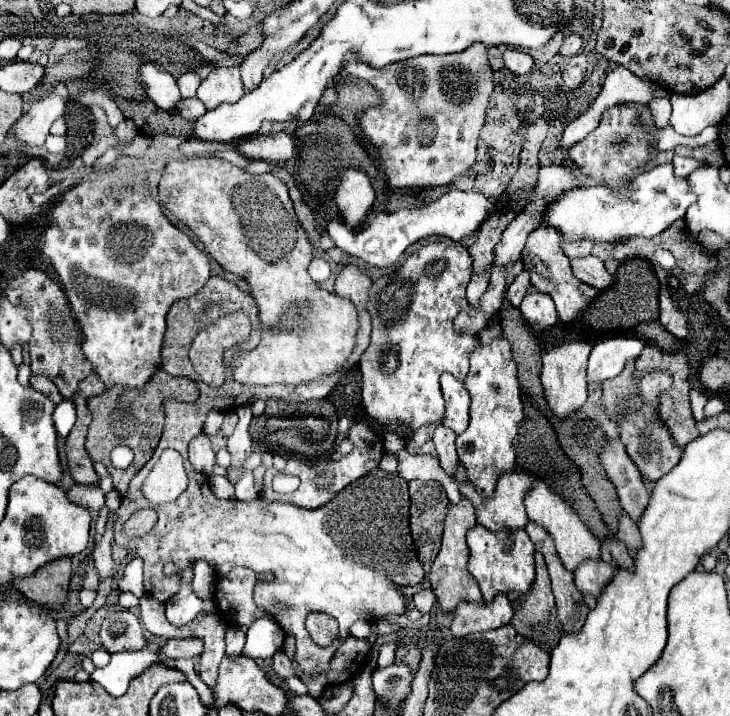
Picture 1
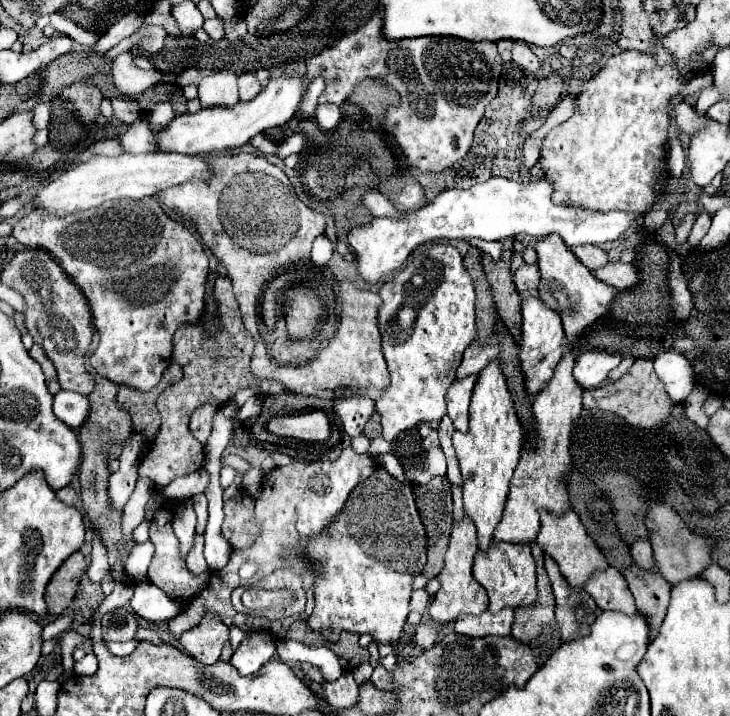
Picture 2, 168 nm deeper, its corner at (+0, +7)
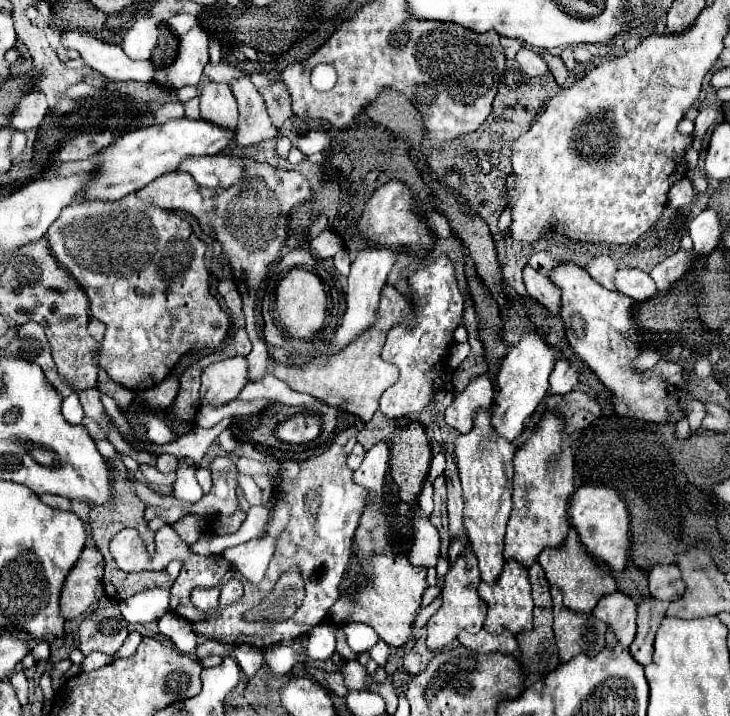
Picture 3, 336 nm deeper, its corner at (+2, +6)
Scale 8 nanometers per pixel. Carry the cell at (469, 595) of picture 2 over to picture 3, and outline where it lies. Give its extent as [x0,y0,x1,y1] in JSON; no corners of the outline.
[426,547,486,651]

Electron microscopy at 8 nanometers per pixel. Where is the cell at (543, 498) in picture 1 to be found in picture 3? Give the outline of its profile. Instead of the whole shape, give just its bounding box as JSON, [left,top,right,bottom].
[540,527,618,615]

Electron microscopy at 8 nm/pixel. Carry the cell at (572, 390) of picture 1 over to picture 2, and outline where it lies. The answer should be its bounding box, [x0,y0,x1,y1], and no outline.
[494,352,582,542]

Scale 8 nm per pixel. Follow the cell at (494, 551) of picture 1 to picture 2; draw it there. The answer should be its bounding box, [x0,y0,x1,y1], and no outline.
[472,542,536,612]

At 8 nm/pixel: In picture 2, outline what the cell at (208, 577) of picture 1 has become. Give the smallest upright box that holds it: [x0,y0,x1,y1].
[192,494,208,534]

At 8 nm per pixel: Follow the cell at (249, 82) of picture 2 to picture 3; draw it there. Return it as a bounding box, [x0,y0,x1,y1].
[230,75,276,147]

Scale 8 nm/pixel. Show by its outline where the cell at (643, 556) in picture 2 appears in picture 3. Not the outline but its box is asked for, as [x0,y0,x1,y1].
[648,565,686,601]

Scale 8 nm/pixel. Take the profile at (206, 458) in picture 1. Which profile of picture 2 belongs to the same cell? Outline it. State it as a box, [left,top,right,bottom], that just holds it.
[190,402,220,446]

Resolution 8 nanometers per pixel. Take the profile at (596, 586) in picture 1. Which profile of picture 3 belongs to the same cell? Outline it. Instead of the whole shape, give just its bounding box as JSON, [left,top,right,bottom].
[594,593,636,649]

